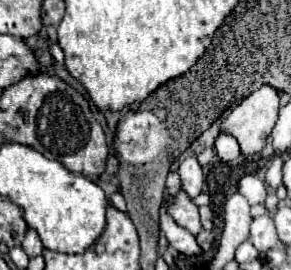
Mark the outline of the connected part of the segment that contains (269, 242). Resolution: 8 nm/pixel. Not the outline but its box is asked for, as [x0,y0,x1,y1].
[250,216,274,252]

